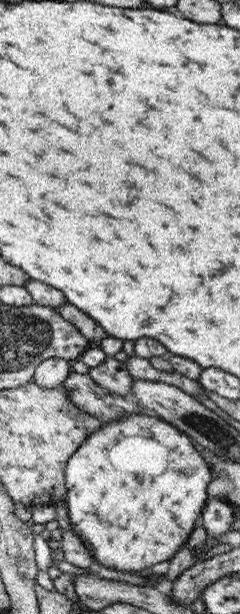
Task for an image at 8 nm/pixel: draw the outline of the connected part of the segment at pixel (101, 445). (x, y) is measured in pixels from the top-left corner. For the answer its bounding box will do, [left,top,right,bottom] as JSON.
[64,413,210,575]

